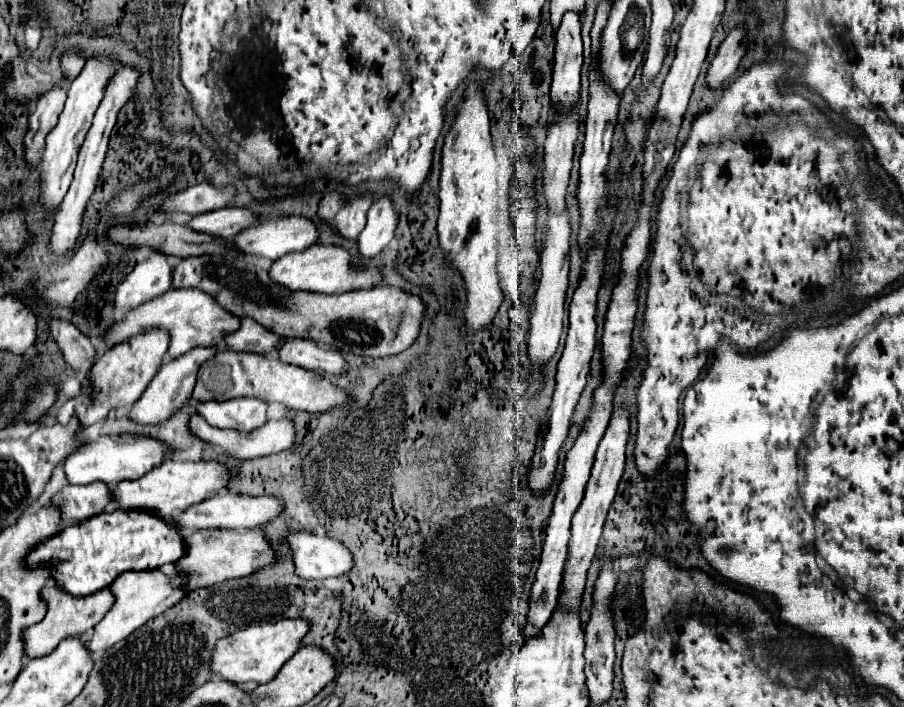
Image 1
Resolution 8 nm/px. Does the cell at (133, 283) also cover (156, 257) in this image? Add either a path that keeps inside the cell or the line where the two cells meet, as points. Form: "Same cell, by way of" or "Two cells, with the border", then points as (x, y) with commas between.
Same cell, by way of (149, 273)

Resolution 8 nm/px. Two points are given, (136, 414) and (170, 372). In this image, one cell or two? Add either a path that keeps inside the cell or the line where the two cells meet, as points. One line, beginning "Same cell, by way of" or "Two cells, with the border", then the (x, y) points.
Same cell, by way of (163, 396)

